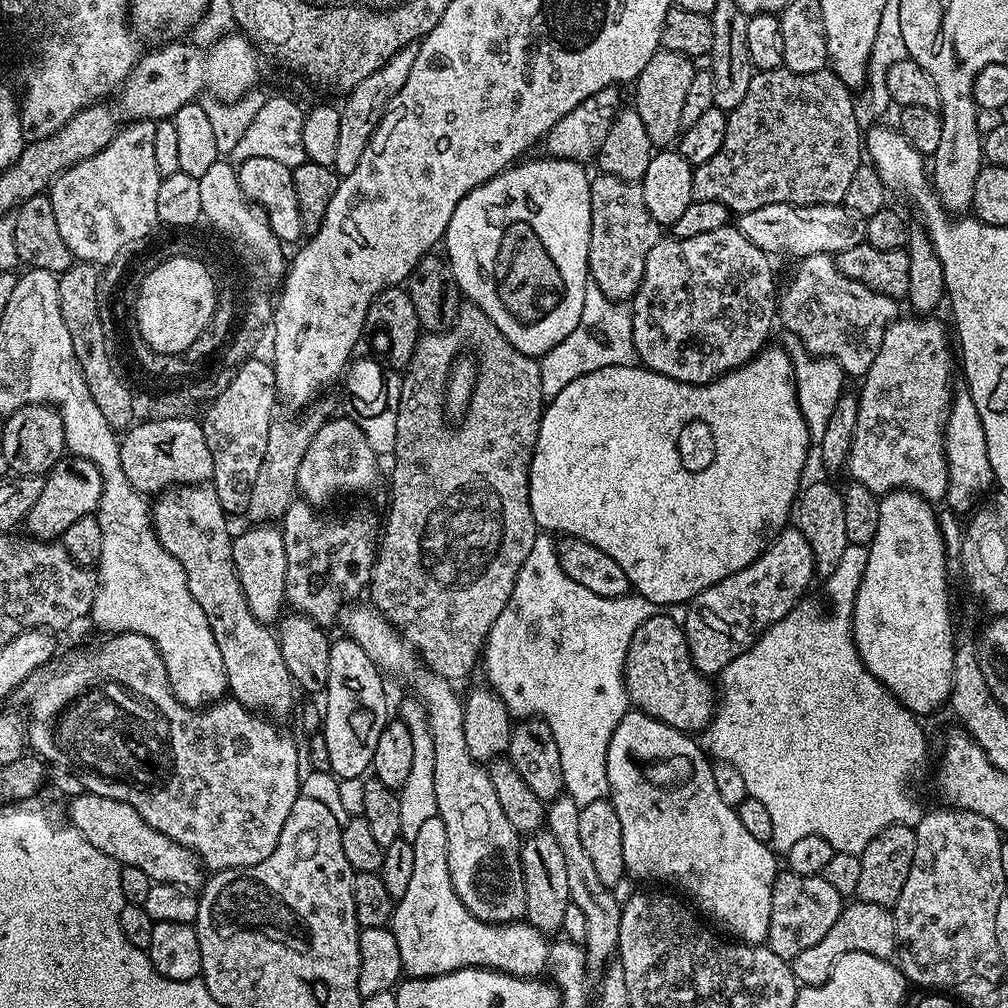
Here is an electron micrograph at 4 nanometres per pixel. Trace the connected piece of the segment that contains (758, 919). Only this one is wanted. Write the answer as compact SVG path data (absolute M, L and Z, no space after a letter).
M629 710L618 722L606 754L606 774L610 799L618 810L618 822L622 822L624 871L636 880L676 880L682 891L692 895L691 903L705 917L713 916L726 931L733 932L737 941L764 944L770 930L777 853L765 841L753 838L742 826L735 807L722 802L718 786L714 786L713 761L692 740L689 733L674 730L639 710Z

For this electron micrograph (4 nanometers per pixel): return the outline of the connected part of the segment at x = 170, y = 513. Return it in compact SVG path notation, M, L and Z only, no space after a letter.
M182 484L178 488L169 488L167 492L159 493L155 500L150 508L152 526L156 529L156 536L162 547L174 554L182 570L186 570L190 594L194 594L194 602L202 606L210 622L210 630L214 630L214 642L218 642L218 650L222 650L222 662L226 662L228 692L231 697L247 708L272 718L286 715L292 708L292 675L290 670L286 670L286 658L282 658L277 633L269 625L258 622L258 618L254 618L250 606L246 604L242 582L238 582L238 574L234 570L234 532L228 529L230 520L218 502L215 488L208 484Z

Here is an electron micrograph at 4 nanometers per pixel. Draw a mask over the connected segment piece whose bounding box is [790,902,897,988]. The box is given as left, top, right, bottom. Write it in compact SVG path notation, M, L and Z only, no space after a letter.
M852 903L840 911L838 922L834 922L834 926L830 926L829 932L820 941L814 946L810 946L810 950L802 950L802 954L798 954L790 961L797 985L809 988L826 982L828 975L832 972L834 962L838 962L838 958L842 958L842 954L865 952L888 958L897 951L896 917L893 909L883 908L877 904Z

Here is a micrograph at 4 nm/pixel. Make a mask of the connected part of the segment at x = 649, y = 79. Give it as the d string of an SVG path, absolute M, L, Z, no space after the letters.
M658 50L646 66L642 66L642 74L638 74L634 81L636 101L634 107L638 118L646 126L646 134L650 134L653 149L664 150L677 143L682 131L682 109L686 93L694 74L698 71L697 65L689 57L673 52Z

